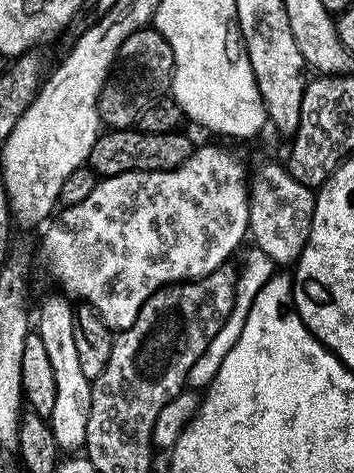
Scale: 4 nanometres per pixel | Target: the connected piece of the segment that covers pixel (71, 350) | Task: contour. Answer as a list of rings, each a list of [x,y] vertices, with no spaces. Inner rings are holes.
[[[54,292],[54,293],[55,294],[49,295],[42,302],[39,308],[39,326],[37,326],[37,332],[41,336],[41,340],[44,341],[44,347],[47,349],[49,360],[50,362],[52,362],[52,369],[56,377],[56,403],[53,404],[53,412],[51,413],[50,419],[49,419],[50,427],[56,438],[58,448],[65,452],[66,450],[71,450],[67,452],[73,452],[73,451],[76,451],[76,450],[73,450],[75,448],[80,449],[81,447],[84,447],[85,431],[88,428],[89,412],[92,410],[92,390],[91,390],[92,381],[85,376],[84,372],[81,369],[81,364],[78,363],[77,344],[74,343],[74,335],[73,335],[73,324],[75,323],[74,305],[72,304],[72,301],[65,294],[61,292]]]

